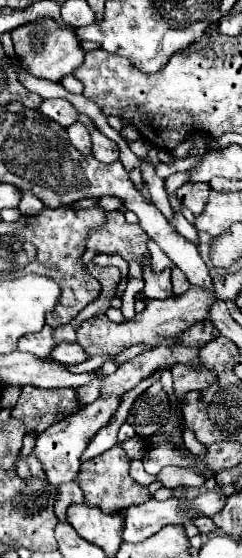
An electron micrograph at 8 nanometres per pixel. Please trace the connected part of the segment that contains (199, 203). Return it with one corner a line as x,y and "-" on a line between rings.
185,183
183,187
177,189
177,197
179,201
197,217
203,213
205,205
207,205
207,199
209,199
209,183

